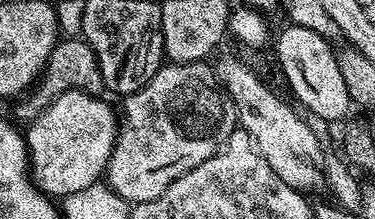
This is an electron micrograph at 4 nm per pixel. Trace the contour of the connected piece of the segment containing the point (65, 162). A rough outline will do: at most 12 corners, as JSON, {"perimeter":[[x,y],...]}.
{"perimeter":[[58,95],[26,129],[32,181],[53,199],[105,176],[118,113]]}

